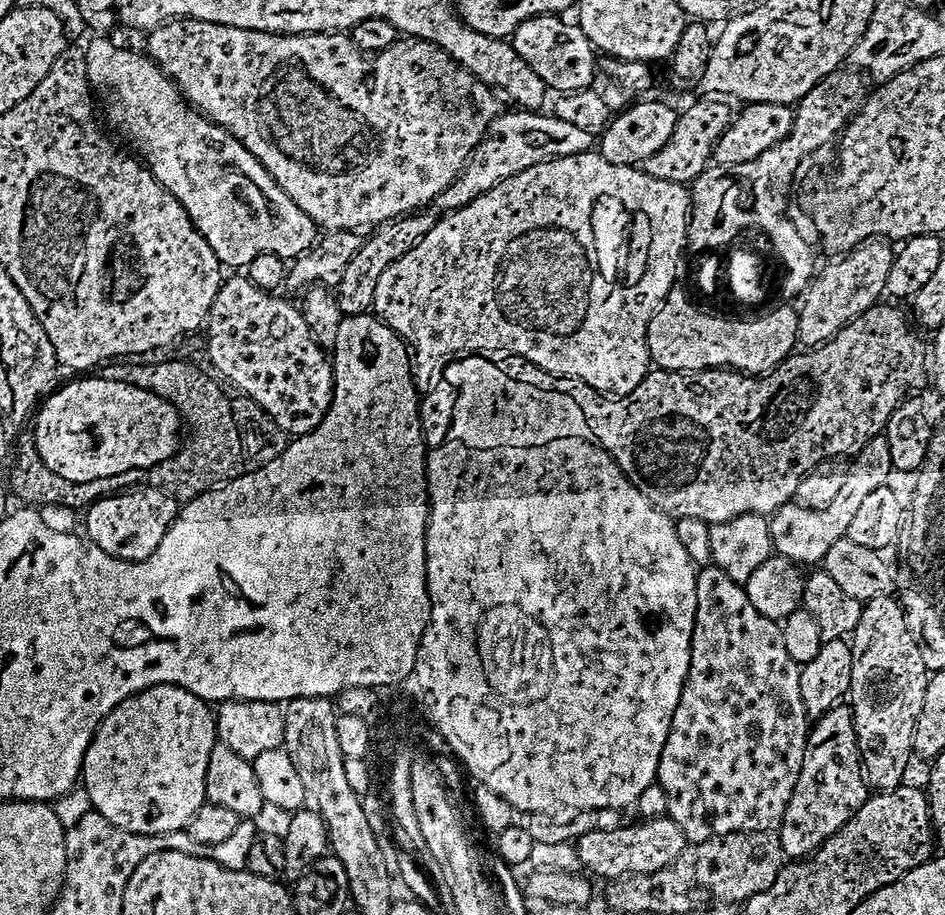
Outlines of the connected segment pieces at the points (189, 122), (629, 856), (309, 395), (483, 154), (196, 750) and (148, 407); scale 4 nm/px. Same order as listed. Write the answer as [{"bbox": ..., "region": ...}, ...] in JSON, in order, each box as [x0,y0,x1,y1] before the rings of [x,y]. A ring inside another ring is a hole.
[{"bbox":[84,38,316,270],"region":[[[108,38],[92,39],[84,48],[88,83],[104,103],[109,122],[136,140],[143,163],[182,202],[221,265],[240,270],[263,252],[295,258],[316,242],[316,223],[274,182],[262,162],[238,138],[191,107],[151,56],[115,48]]]},{"bbox":[574,815,688,878],"region":[[[667,815],[644,818],[639,822],[641,824],[625,823],[616,830],[592,829],[589,833],[576,837],[574,845],[576,845],[576,856],[580,859],[579,867],[589,868],[584,870],[593,877],[604,876],[603,878],[631,872],[653,872],[669,865],[681,850],[687,847],[688,841],[684,837],[684,832]]]},{"bbox":[208,274,332,438],"region":[[[232,274],[229,280],[227,277],[208,311],[208,360],[225,381],[241,388],[282,431],[295,438],[314,431],[324,417],[332,398],[332,362],[325,349],[310,338],[310,326],[302,322],[299,307],[276,295],[280,294],[254,286],[247,275]]]},{"bbox":[434,110,589,210],"region":[[[540,110],[501,111],[489,120],[482,138],[471,145],[459,172],[443,191],[437,193],[434,204],[440,210],[460,208],[478,198],[494,185],[501,184],[506,178],[554,156],[565,156],[585,151],[589,147],[589,129],[573,126],[571,122],[562,122],[562,118],[545,114]]]},{"bbox":[82,684,217,836],"region":[[[154,684],[150,688],[144,688],[137,692],[135,696],[128,696],[115,708],[110,710],[110,714],[101,720],[96,727],[96,733],[92,736],[90,746],[84,755],[84,766],[82,769],[82,788],[88,791],[88,800],[91,807],[106,822],[110,822],[115,828],[120,828],[123,832],[133,832],[134,834],[146,834],[147,836],[161,836],[163,832],[178,832],[183,829],[184,823],[198,810],[200,804],[205,803],[204,799],[204,779],[206,778],[206,762],[210,756],[210,750],[217,743],[216,722],[214,712],[205,701],[200,700],[194,694],[190,694],[185,688],[180,688],[176,684]]]},{"bbox":[35,374,182,486],"region":[[[96,374],[89,376],[92,376],[89,380],[72,380],[69,384],[62,385],[56,393],[53,391],[35,413],[36,452],[42,462],[46,462],[50,470],[54,470],[54,474],[66,478],[69,484],[87,486],[91,480],[120,476],[135,468],[150,469],[176,453],[182,443],[182,421],[173,404],[145,388],[130,386],[126,382],[102,380]]]}]

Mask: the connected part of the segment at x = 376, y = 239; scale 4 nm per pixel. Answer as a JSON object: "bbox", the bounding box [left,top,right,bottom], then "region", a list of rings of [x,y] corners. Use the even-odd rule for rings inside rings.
{"bbox":[338,212,434,316],"region":[[[423,212],[402,214],[395,220],[386,220],[381,223],[373,232],[372,237],[365,239],[360,245],[360,249],[350,258],[346,265],[346,270],[342,270],[342,278],[338,285],[338,299],[340,310],[344,316],[362,316],[372,308],[372,298],[374,296],[374,286],[382,274],[382,270],[408,251],[426,235],[434,223],[433,217],[429,217]]]}

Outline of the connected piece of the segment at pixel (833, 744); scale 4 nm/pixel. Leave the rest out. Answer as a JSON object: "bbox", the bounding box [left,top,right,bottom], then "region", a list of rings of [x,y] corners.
{"bbox":[776,708,868,860],"region":[[[830,708],[817,717],[810,732],[806,736],[802,756],[794,774],[793,786],[787,806],[776,826],[780,849],[785,857],[792,860],[803,859],[811,855],[823,841],[847,823],[853,813],[865,803],[868,788],[861,778],[860,754],[857,750],[856,735],[854,734],[851,715],[844,709]]]}

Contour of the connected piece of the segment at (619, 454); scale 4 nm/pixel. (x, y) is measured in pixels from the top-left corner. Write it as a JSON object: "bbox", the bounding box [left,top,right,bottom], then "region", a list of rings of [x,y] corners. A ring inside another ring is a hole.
{"bbox":[554,302,920,524],"region":[[[876,302],[865,308],[859,316],[853,316],[843,328],[838,329],[825,342],[809,347],[807,350],[793,351],[791,356],[786,357],[781,364],[776,365],[767,374],[745,374],[730,368],[707,368],[706,370],[694,370],[693,372],[649,370],[642,378],[642,382],[638,382],[638,386],[634,386],[634,390],[630,390],[624,396],[615,398],[608,394],[595,392],[590,386],[586,386],[586,382],[571,380],[565,376],[559,377],[554,386],[559,392],[567,394],[569,398],[574,398],[574,402],[578,402],[578,407],[582,410],[582,418],[586,420],[588,436],[599,444],[606,454],[610,454],[610,458],[620,467],[624,477],[657,510],[672,518],[689,516],[690,518],[698,518],[708,524],[717,524],[720,520],[732,520],[733,517],[743,514],[771,513],[778,504],[778,500],[775,500],[772,495],[775,494],[780,479],[795,466],[796,460],[810,455],[815,448],[820,448],[823,444],[828,444],[828,448],[832,452],[840,452],[843,448],[850,447],[855,442],[860,427],[867,422],[872,407],[879,402],[880,395],[884,392],[884,384],[890,383],[892,376],[904,376],[911,368],[919,366],[919,348],[920,340],[912,333],[907,318],[898,309],[891,308],[888,304]]]}

